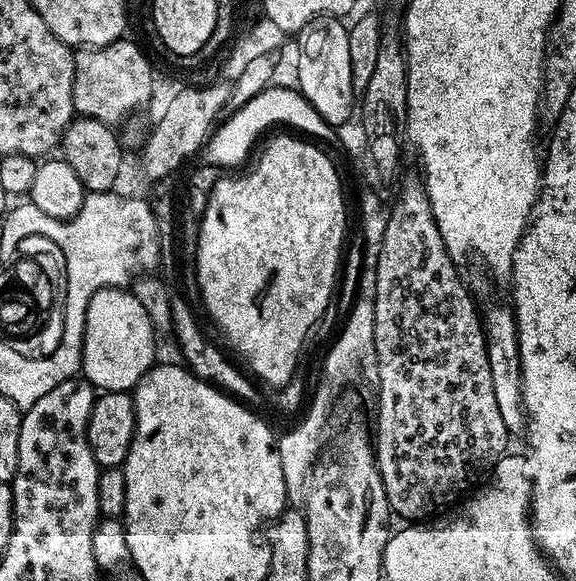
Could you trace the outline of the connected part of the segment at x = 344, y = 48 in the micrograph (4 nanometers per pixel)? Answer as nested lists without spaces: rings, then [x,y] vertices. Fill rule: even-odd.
[[[318,16],[297,33],[297,43],[300,48],[298,91],[302,92],[324,122],[336,130],[342,129],[341,126],[350,118],[351,111],[354,108],[356,111],[357,108],[353,70],[349,67],[348,25],[338,16]]]

